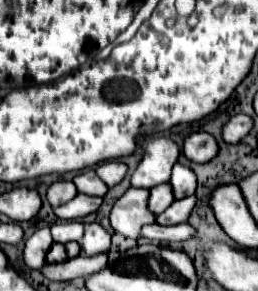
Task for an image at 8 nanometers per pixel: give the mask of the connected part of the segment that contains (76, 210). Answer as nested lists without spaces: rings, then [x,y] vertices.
[[[79,193],[79,195],[77,195],[75,199],[71,199],[69,203],[57,207],[57,209],[55,209],[55,215],[57,215],[59,219],[65,219],[65,221],[81,219],[81,217],[97,211],[101,203],[103,203],[101,197],[89,197],[89,195]]]

